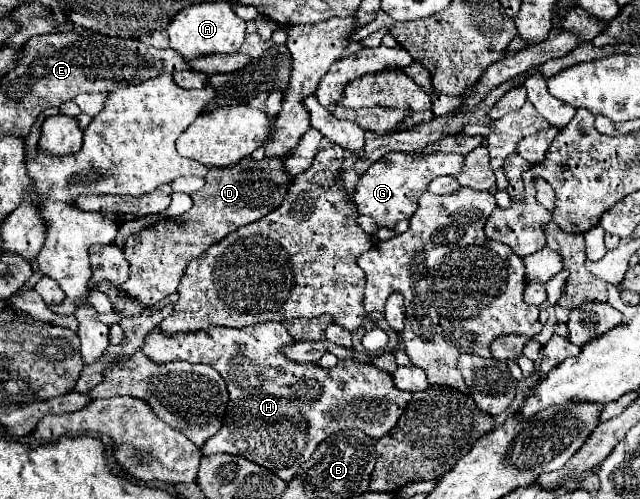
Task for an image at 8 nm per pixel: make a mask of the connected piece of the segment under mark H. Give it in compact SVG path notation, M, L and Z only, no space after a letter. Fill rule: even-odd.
M260 323L244 329L230 327L210 327L196 333L174 333L166 335L160 327L154 327L144 339L144 355L156 363L166 361L190 361L190 363L208 363L212 365L226 381L230 403L222 429L202 445L202 455L230 453L246 457L262 467L272 469L284 481L290 481L300 465L310 459L314 449L324 437L342 431L342 429L360 429L372 439L384 437L402 415L406 403L412 399L412 393L400 391L394 385L394 377L378 367L358 363L358 361L338 361L336 367L324 369L318 363L298 363L288 359L282 353L284 345L292 345L294 339L284 329L282 323Z

